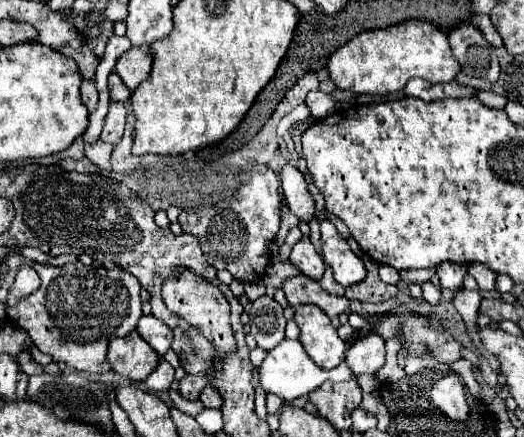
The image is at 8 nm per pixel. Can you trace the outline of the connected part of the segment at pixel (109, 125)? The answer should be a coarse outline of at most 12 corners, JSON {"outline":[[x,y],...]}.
{"outline":[[110,101],[100,139],[116,145],[126,125],[124,103]]}

